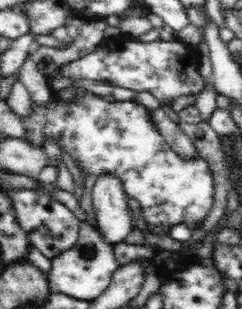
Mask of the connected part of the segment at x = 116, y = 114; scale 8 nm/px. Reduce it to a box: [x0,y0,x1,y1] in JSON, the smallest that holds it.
[24,94,216,234]

